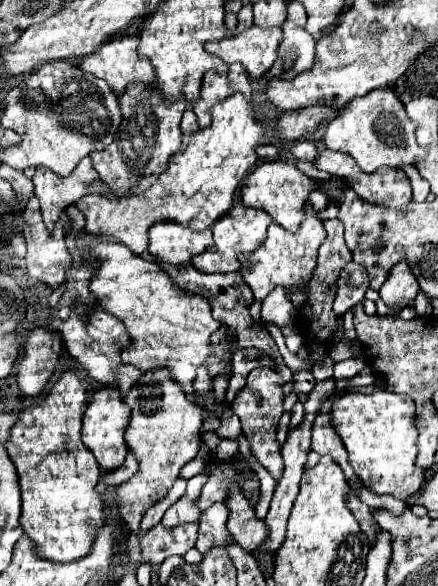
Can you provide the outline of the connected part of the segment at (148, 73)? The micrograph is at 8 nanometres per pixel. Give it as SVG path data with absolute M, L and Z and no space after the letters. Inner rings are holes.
M123 35L101 45L99 51L81 59L81 69L105 79L111 91L121 97L131 83L141 83L147 89L155 85L155 73L147 59L137 55L139 37Z

